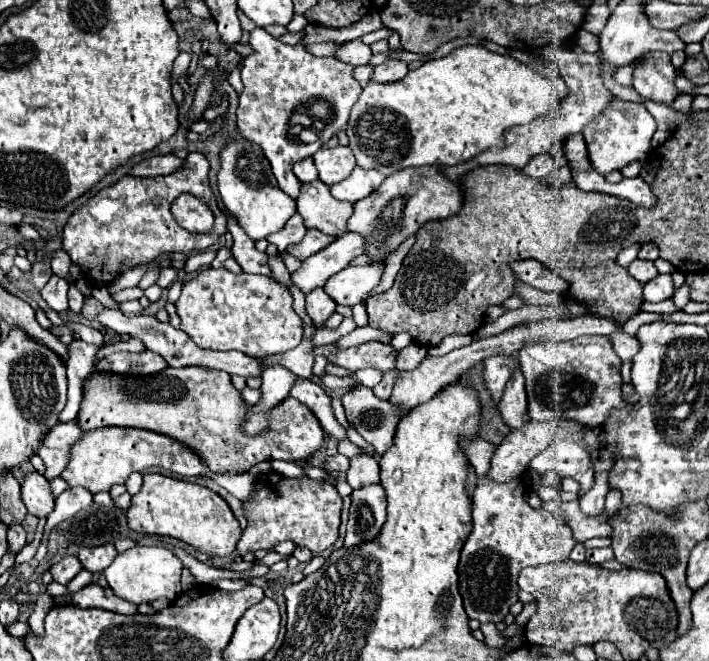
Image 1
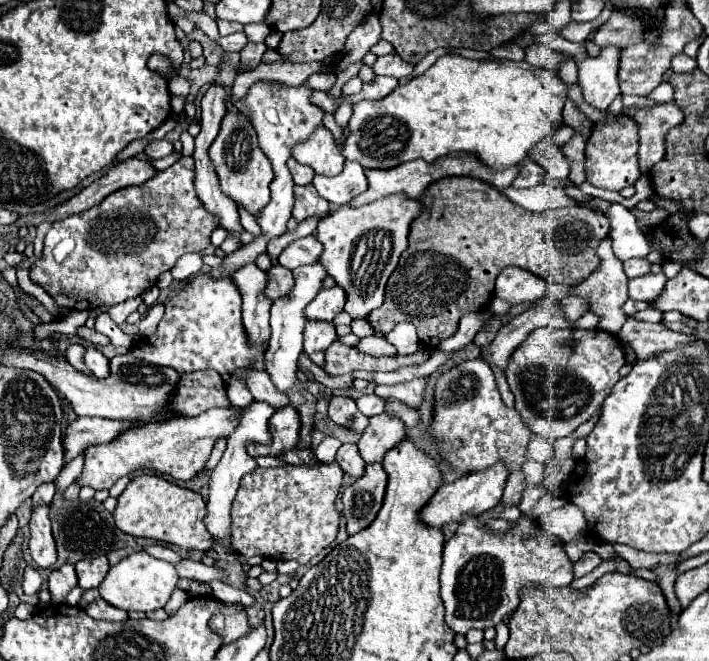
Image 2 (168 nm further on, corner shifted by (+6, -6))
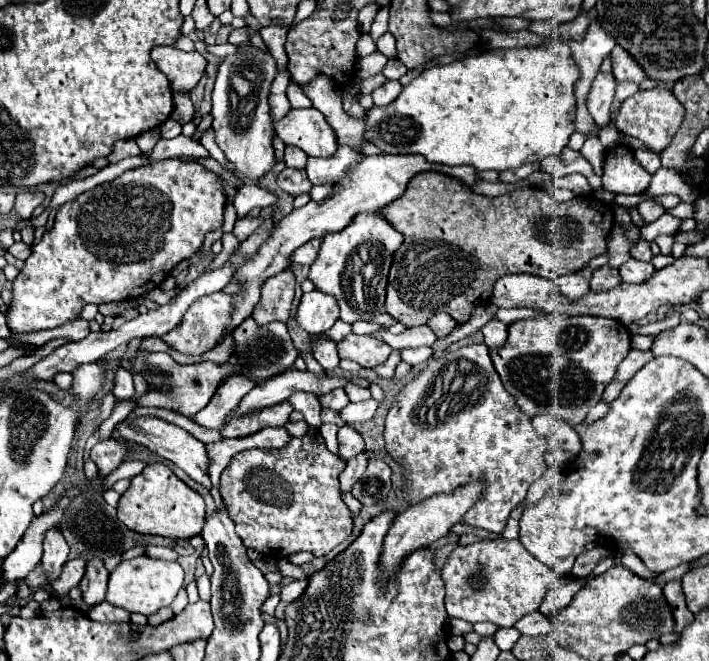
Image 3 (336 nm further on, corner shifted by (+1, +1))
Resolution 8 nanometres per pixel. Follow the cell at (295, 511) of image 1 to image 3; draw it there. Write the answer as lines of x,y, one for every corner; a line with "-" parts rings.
309,429
307,435
299,439
293,437
293,443
281,451
249,449
237,453
221,475
221,497
229,503
229,515
235,521
237,535
243,539
245,547
253,547
271,559
289,557
297,551
309,551
315,557
327,555
353,529
351,511
343,503
339,491
339,473
343,469
345,461
325,447
321,433
315,429

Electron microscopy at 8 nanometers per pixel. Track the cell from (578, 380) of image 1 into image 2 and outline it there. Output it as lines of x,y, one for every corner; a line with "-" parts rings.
536,328
512,354
506,380
524,424
534,434
556,440
570,436
582,422
592,418
620,380
618,372
624,364
624,346
616,334
606,330

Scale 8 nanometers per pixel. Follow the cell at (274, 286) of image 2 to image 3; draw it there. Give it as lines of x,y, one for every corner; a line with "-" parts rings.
285,269
273,277
269,277
261,287
261,299
253,309
253,319
259,325
267,325
271,321
287,321
291,317
291,305
295,295
295,275

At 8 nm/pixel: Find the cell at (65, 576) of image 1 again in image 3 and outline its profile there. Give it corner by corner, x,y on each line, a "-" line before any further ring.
85,559
67,561
65,567
63,567
63,571
61,571
61,575
51,581
51,587
55,589
55,593
57,593
59,597
69,595
69,591
79,585
79,581
81,581
81,577
83,577
83,573
85,573
85,563
87,563

